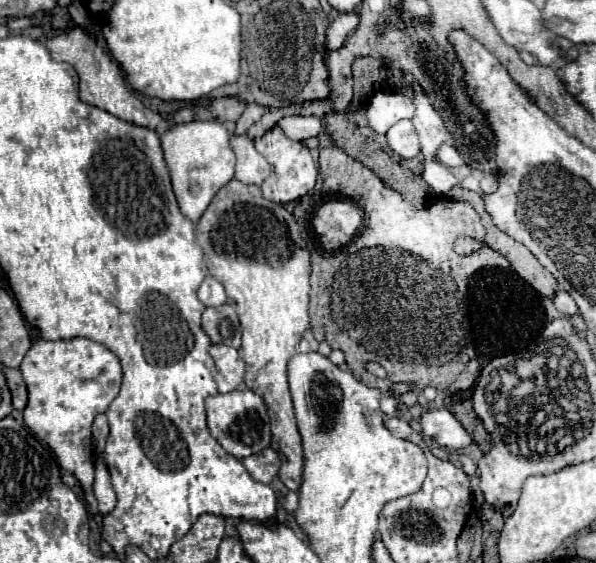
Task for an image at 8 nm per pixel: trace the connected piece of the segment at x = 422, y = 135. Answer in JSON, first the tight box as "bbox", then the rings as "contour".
{"bbox":[413,81,451,159],"contour":[[[413,81],[413,87],[415,87],[415,105],[417,105],[417,111],[415,111],[415,117],[413,117],[413,125],[419,133],[419,139],[421,139],[421,151],[425,155],[425,159],[433,159],[433,155],[437,153],[439,145],[443,141],[449,141],[451,139],[451,133],[445,129],[445,123],[441,121],[439,113],[431,107],[427,95],[423,91],[417,89],[417,83]]]}

